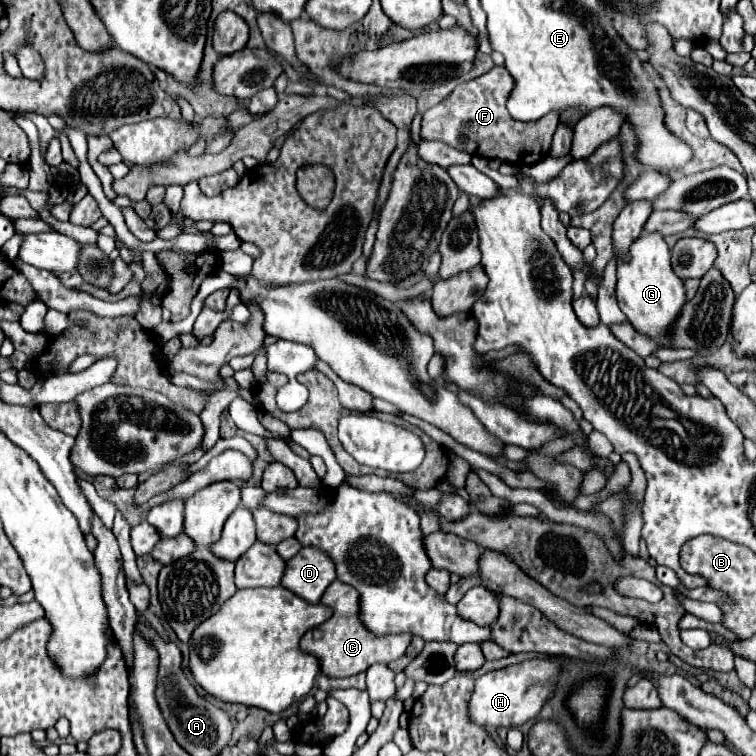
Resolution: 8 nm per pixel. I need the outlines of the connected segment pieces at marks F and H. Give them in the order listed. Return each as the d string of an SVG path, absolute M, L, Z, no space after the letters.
M495 66L481 78L461 82L445 102L429 108L423 114L421 138L441 140L471 156L477 154L483 158L499 158L515 166L529 166L539 162L551 148L551 138L557 130L559 116L555 116L555 112L549 112L547 116L533 122L513 120L505 108L511 84L511 74L503 66Z
M525 660L521 664L507 666L503 670L487 672L475 680L475 692L469 700L469 716L479 726L505 726L515 728L535 718L543 704L553 696L553 682L557 680L561 666L549 660Z

